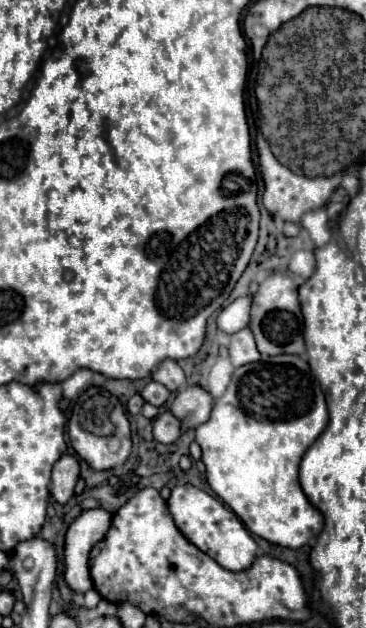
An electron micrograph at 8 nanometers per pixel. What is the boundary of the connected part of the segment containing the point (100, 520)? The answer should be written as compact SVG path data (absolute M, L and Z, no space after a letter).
M105 509L83 511L69 527L65 541L65 581L75 591L89 591L93 581L89 579L89 551L109 531L111 513Z

